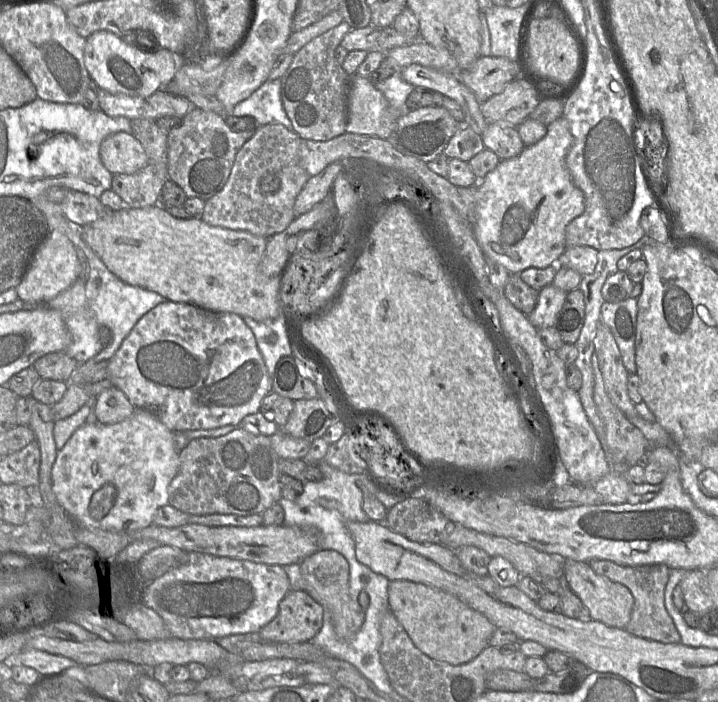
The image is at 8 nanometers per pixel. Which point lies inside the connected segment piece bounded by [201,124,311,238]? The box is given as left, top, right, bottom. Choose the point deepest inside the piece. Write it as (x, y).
(240, 205)

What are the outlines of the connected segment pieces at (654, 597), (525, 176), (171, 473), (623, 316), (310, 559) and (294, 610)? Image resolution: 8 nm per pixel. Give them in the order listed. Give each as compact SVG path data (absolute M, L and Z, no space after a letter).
M591 559L589 566L597 575L626 586L632 593L634 604L630 620L624 628L627 632L648 640L664 644L681 643L681 637L664 604L664 591L669 579L670 568L665 564L623 566L608 560Z
M562 116L547 126L546 135L537 143L526 146L523 151L516 157L500 160L494 170L487 173L484 179L477 180L477 191L474 211L473 231L478 244L480 245L486 258L491 258L493 261L504 266L510 274L520 274L523 270L536 267L545 269L548 266L558 263L559 257L566 250L565 229L567 225L576 217L582 215L585 211L585 196L573 182L571 174L566 165L566 156L574 143L574 138L569 129L568 121Z
M136 410L127 419L115 424L103 424L96 422L85 423L80 426L67 441L65 446L59 450L53 467L53 492L58 503L78 526L97 528L113 532L136 532L153 524L157 510L169 503L169 485L177 475L180 467L179 452L174 445L174 434L155 415L146 410Z
M635 298L617 303L605 301L600 312L601 322L611 330L629 374L637 372L635 361L637 302Z
M318 550L300 562L301 574L306 583L312 587L329 608L336 636L347 640L362 627L365 610L353 600L349 592L349 563L335 550Z
M290 590L279 603L275 618L258 634L284 643L310 641L322 627L323 606L302 590Z

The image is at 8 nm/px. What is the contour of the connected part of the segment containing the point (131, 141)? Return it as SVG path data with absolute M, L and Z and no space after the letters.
M126 132L106 137L100 145L100 159L105 168L114 174L134 174L149 164L142 144Z

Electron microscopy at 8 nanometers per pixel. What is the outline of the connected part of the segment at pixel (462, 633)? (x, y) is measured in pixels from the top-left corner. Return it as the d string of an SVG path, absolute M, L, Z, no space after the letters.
M409 580L389 582L389 608L414 645L430 658L460 665L474 659L487 646L495 626L480 612L439 588Z

